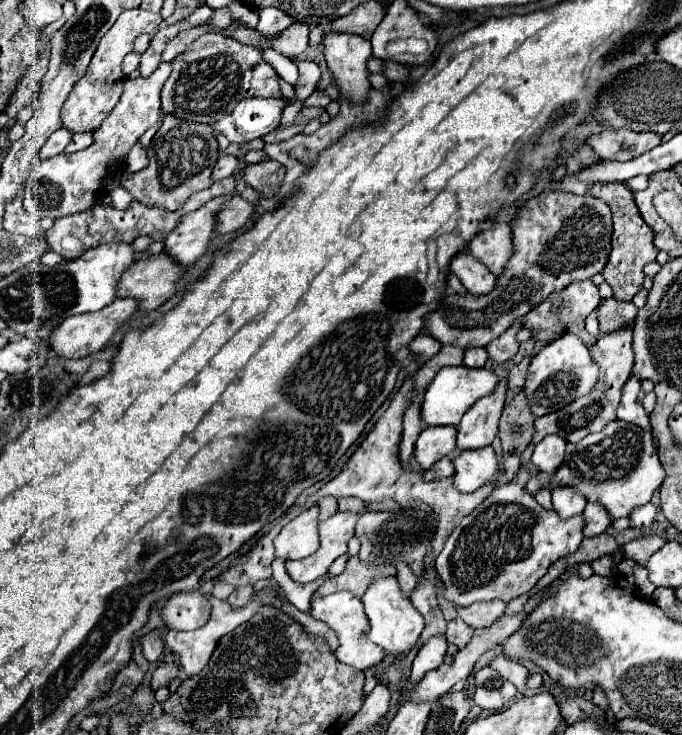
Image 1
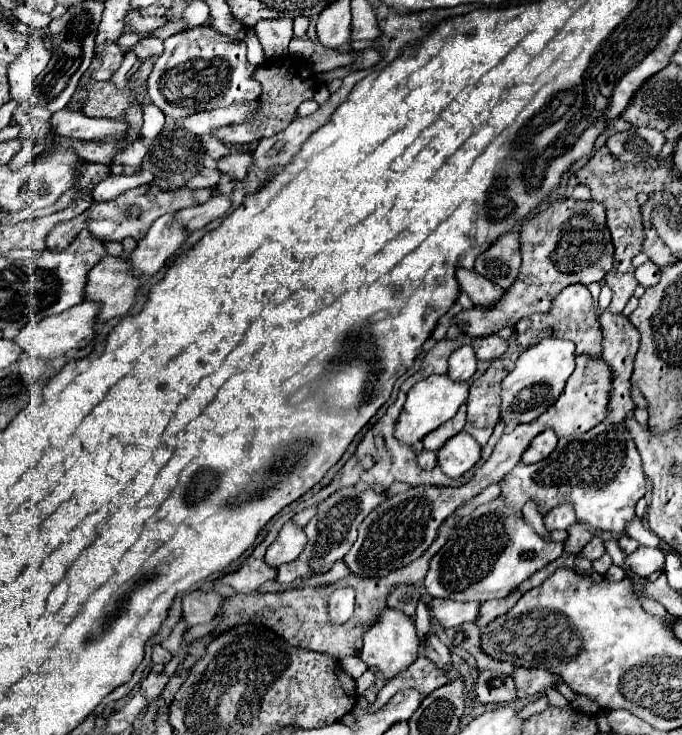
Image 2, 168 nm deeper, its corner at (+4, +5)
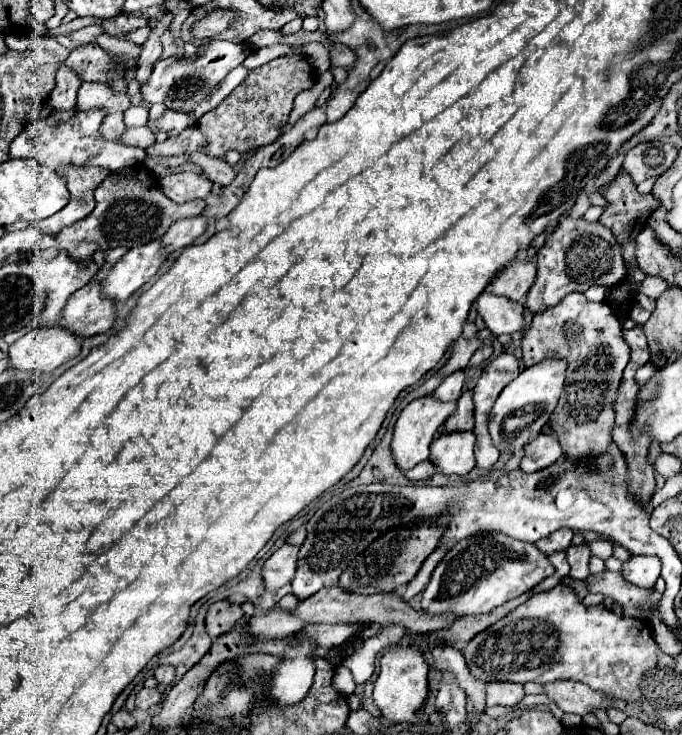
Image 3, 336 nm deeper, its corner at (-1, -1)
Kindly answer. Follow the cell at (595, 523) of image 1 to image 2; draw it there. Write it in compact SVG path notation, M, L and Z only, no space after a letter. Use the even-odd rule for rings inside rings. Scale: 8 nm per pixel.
M573 524L567 532L569 532L569 538L565 542L565 552L577 556L577 560L579 560L581 548L585 548L585 544L593 538L593 534L587 530L585 524Z

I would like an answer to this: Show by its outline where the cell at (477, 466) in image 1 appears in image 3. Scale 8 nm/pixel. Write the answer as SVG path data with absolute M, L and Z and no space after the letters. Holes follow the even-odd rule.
M472 432L440 434L430 446L430 460L442 474L464 476L476 466L474 442Z

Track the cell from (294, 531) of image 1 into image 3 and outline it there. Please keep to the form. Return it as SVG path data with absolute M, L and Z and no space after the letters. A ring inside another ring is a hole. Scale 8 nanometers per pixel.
M282 544L264 564L262 568L262 578L268 590L278 590L280 586L292 582L294 572L296 572L296 562L298 562L298 546L292 544Z

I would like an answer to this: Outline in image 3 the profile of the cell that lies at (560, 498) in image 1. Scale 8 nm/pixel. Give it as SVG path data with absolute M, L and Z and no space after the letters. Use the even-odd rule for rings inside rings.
M560 528L560 530L552 532L550 536L538 540L536 546L538 546L542 552L552 554L552 552L556 552L556 550L566 550L566 548L570 546L570 542L572 542L572 536L574 536L574 532L570 532L568 528Z

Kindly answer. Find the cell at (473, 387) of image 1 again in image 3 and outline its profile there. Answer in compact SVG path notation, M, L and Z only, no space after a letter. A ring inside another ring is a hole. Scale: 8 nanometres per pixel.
M424 396L424 398L416 398L412 400L400 414L400 418L396 420L394 426L394 438L392 438L392 452L394 452L394 460L398 464L400 470L410 470L414 468L418 462L426 460L430 450L428 446L432 444L436 432L440 430L440 426L456 412L456 402L440 402L434 396Z

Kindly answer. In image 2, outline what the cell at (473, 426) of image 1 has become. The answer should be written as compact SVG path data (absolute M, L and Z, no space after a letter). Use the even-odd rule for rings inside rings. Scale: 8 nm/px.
M497 358L481 378L473 378L469 384L465 432L471 434L481 446L487 444L499 420L499 384L503 376L513 370L513 366L515 364L509 358Z

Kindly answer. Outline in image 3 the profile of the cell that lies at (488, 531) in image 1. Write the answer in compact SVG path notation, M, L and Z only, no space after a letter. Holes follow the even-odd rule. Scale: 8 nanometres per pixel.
M476 532L460 540L458 546L440 560L422 592L422 608L428 614L456 616L492 612L552 574L554 566L548 556L536 548L536 544L520 542L498 532Z

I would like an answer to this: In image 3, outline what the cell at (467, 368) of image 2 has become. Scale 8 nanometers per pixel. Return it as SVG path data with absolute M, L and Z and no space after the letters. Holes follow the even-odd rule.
M456 370L454 374L450 374L434 392L432 392L432 396L434 398L438 398L438 400L446 400L446 402L450 402L450 400L458 400L460 398L460 394L462 394L462 388L464 388L464 384L466 384L466 370Z

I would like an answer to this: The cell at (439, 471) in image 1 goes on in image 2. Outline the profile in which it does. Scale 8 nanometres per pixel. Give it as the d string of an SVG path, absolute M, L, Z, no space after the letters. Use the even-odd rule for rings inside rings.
M421 450L421 452L417 454L417 464L419 464L421 468L425 468L425 470L435 468L435 466L437 466L437 456L435 456L435 452L431 452L431 450Z

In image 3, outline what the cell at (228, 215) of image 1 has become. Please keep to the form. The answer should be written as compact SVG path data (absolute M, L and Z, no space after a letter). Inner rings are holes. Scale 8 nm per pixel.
M192 216L192 218L182 218L178 222L174 222L168 232L162 236L162 242L164 242L164 250L170 254L174 250L180 250L180 248L186 248L190 246L198 236L204 234L206 230L206 216Z

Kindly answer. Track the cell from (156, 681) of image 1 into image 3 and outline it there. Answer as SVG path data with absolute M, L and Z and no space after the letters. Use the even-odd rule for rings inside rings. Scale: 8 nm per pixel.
M142 688L138 692L138 696L136 696L136 708L148 710L148 708L156 706L160 700L162 700L162 692L158 688L152 688L152 690L150 688Z

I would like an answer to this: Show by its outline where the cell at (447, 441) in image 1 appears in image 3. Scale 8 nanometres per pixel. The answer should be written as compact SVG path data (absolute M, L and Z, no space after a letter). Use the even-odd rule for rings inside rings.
M464 390L458 400L458 410L446 420L444 432L466 432L474 428L474 404L472 404L472 390Z

